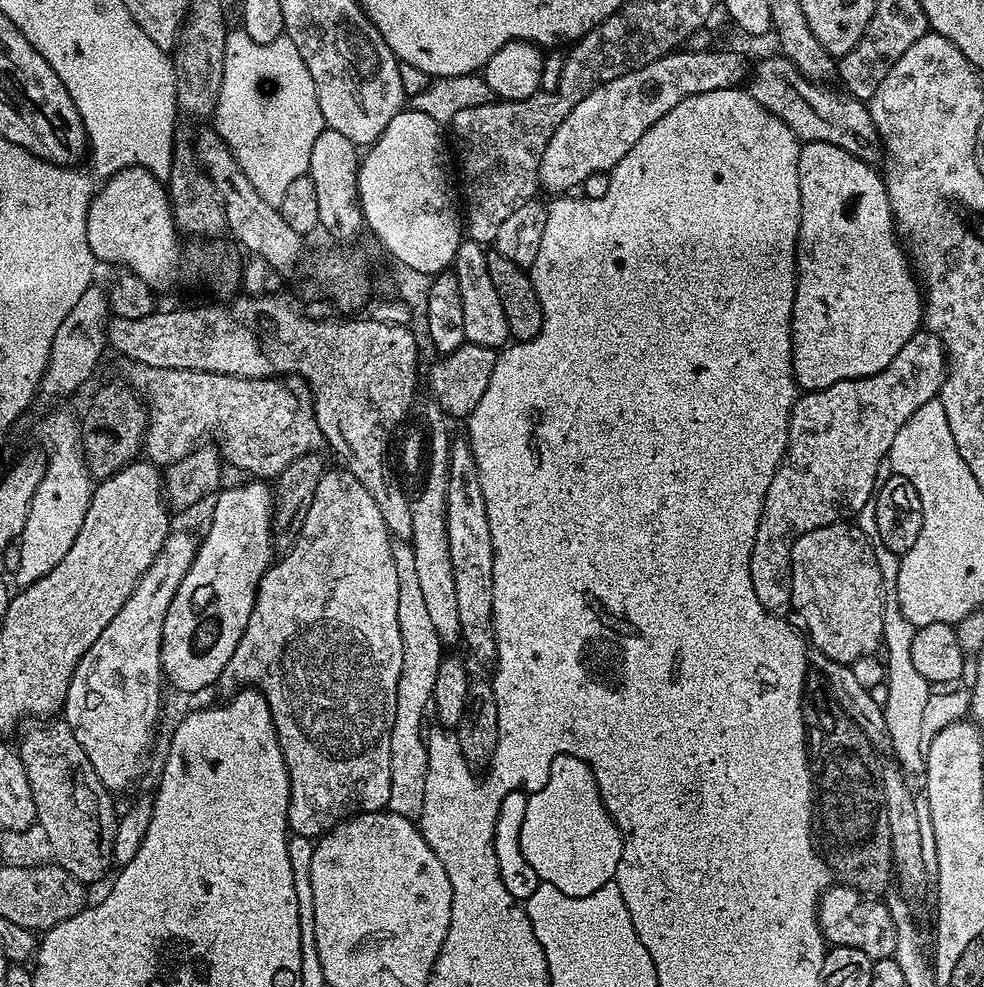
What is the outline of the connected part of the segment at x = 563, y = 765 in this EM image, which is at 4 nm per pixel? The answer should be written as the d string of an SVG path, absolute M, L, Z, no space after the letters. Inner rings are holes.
M578 758L556 759L549 768L548 778L530 798L525 799L524 822L525 865L537 875L541 882L548 882L559 888L567 896L588 895L592 889L611 883L617 874L617 864L621 860L623 837L606 810L596 779L588 771L588 766L580 764Z

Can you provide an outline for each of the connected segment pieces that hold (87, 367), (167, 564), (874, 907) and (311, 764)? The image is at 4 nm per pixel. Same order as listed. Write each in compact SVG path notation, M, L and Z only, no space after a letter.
M94 282L84 291L82 298L74 302L74 310L62 318L62 326L58 326L58 334L54 334L48 365L40 380L41 397L56 400L59 396L72 396L91 378L92 371L100 364L100 355L106 352L109 319L107 291Z
M169 531L166 542L158 554L158 558L154 558L154 562L150 564L150 570L146 570L146 574L142 574L138 586L134 586L134 590L130 594L128 601L122 606L122 610L118 610L118 614L114 614L114 618L110 618L110 626L106 626L106 630L102 630L102 634L98 634L98 642L94 642L94 646L90 646L90 650L86 650L86 654L80 659L72 675L70 690L64 699L62 718L70 726L74 738L78 738L82 750L86 750L86 758L90 758L90 766L98 774L98 778L104 783L105 788L113 794L119 794L123 788L128 788L135 782L136 775L140 772L140 763L143 762L144 755L147 754L148 747L152 744L152 731L155 730L156 719L160 716L160 680L162 684L160 651L162 650L162 626L166 622L166 610L170 610L170 602L174 602L174 594L178 590L178 586L182 586L182 578L186 578L186 570L190 570L190 566L194 562L197 547L197 537L192 537L188 532Z
M829 886L820 896L816 919L820 925L820 933L829 945L857 947L873 962L893 959L897 945L897 931L894 918L891 917L891 912L883 899L880 901L880 898L873 898L847 886Z
M340 470L340 472L325 471L322 482L318 482L318 490L314 490L314 502L310 502L310 514L306 514L306 522L302 522L302 530L298 534L298 538L292 543L291 548L281 555L284 557L281 560L279 557L262 578L262 582L256 591L256 601L254 602L254 610L250 614L250 622L238 642L238 650L234 650L234 658L230 658L226 670L222 670L218 681L218 688L228 692L224 694L235 694L241 688L254 688L266 698L266 706L270 706L274 730L278 734L282 758L286 762L286 770L290 778L288 826L298 836L319 838L325 832L330 831L331 828L335 828L340 821L347 820L350 816L358 816L361 812L382 812L388 806L388 799L390 798L390 730L394 730L394 710L398 710L398 674L402 674L402 634L398 630L398 570L394 567L393 543L393 537L390 535L386 522L382 518L382 510L378 510L378 502L374 502L374 498L370 498L370 494L362 486L362 482L358 482L358 478L354 478L347 470Z

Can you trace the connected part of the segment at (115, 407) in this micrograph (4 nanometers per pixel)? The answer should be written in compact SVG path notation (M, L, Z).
M127 383L104 384L93 394L84 417L78 420L80 449L84 451L84 464L93 481L99 482L118 474L141 455L147 426L147 407L140 393Z

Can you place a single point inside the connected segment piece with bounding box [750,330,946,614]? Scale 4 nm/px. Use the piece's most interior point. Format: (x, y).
(837, 438)

